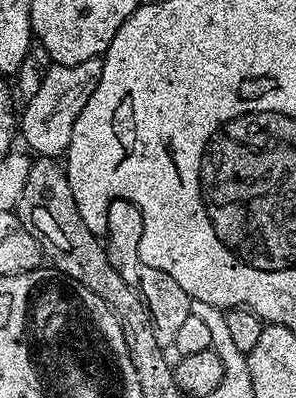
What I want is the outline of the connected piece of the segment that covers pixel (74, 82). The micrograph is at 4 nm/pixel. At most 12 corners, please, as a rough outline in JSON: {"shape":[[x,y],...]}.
{"shape":[[102,59],[51,66],[23,107],[20,135],[62,157]]}

